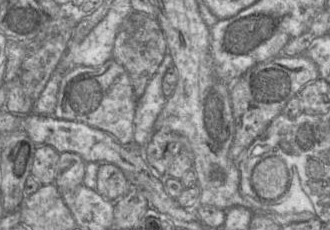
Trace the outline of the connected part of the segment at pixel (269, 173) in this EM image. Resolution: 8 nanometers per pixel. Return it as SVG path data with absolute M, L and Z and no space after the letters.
M278 157L261 161L252 173L252 186L264 200L276 200L289 189L289 173L285 163Z

